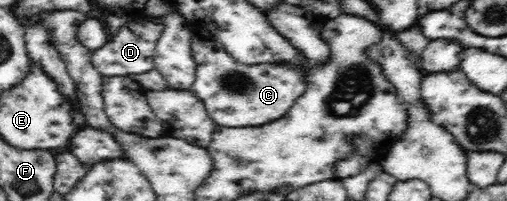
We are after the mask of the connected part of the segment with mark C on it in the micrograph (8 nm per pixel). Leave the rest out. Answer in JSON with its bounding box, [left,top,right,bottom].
[189,29,311,128]

